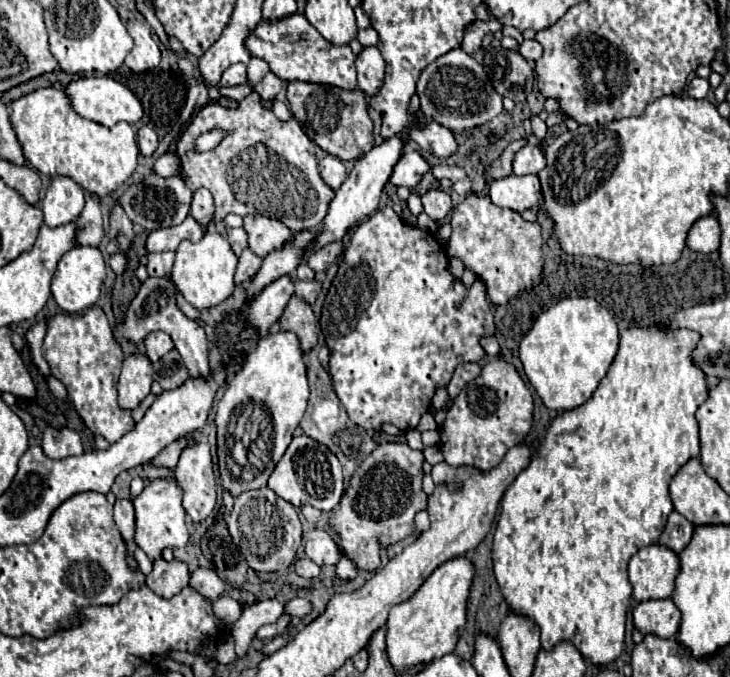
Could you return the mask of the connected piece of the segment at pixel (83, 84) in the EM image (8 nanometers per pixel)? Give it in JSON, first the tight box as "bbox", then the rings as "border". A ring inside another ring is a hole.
{"bbox":[63,75,143,127],"border":[[[103,75],[103,77],[79,77],[63,87],[63,93],[69,97],[71,107],[85,119],[101,123],[105,127],[113,127],[119,121],[137,123],[143,117],[143,107],[139,99],[119,81]]]}

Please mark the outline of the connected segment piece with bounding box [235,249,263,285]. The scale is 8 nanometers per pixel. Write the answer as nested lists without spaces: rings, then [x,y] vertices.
[[[245,249],[239,257],[239,265],[237,265],[237,273],[235,273],[235,283],[243,283],[249,281],[261,267],[261,257],[257,257],[251,249]]]

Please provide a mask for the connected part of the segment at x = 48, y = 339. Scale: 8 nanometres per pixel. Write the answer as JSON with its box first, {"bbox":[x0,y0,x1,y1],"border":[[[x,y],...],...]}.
{"bbox":[43,305,133,443],"border":[[[93,305],[79,315],[53,315],[43,343],[43,357],[51,367],[51,375],[65,385],[69,401],[95,435],[103,435],[109,443],[115,443],[123,437],[123,431],[133,429],[131,411],[121,409],[117,401],[117,383],[125,355],[101,307]]]}

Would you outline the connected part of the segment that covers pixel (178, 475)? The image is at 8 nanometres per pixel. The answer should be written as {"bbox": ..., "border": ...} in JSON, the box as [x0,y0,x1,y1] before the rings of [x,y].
{"bbox":[175,441,215,521],"border":[[[207,441],[183,449],[175,467],[175,479],[183,489],[183,507],[193,521],[203,521],[215,507],[215,477]]]}

